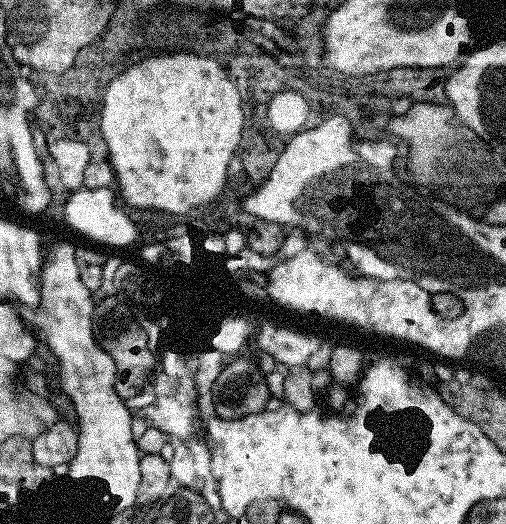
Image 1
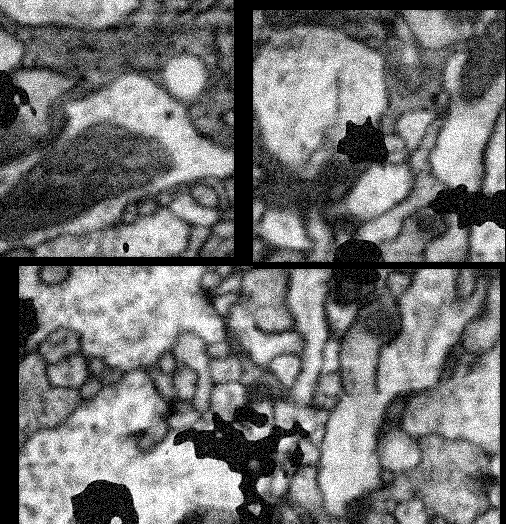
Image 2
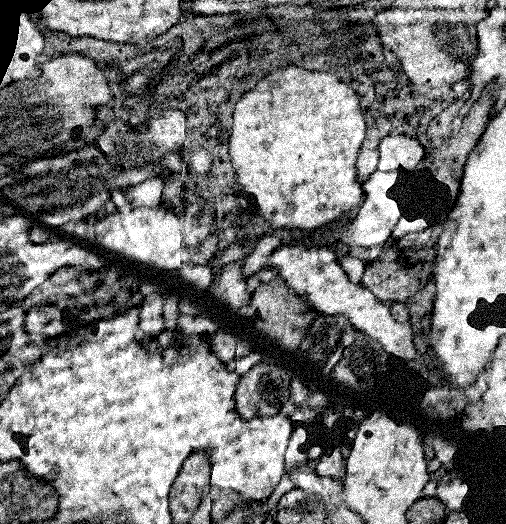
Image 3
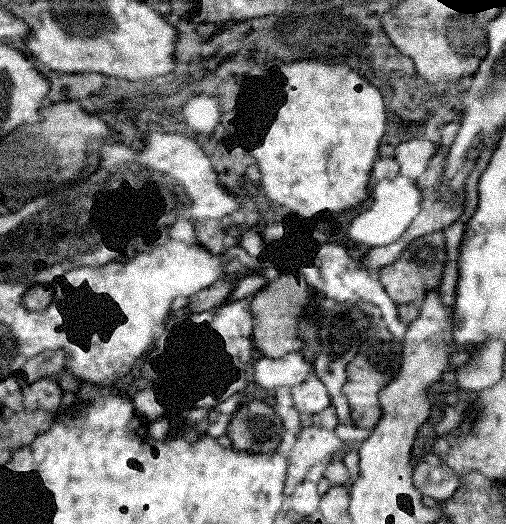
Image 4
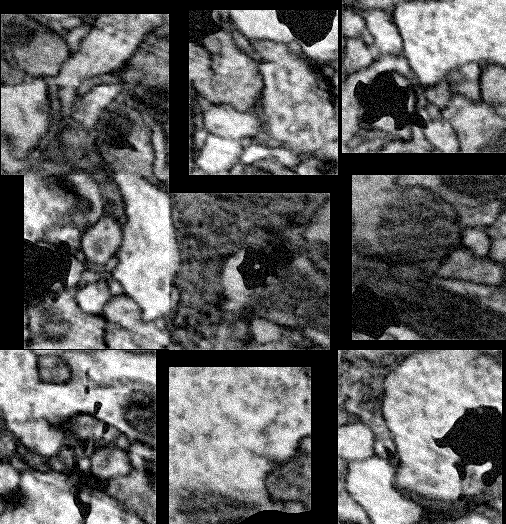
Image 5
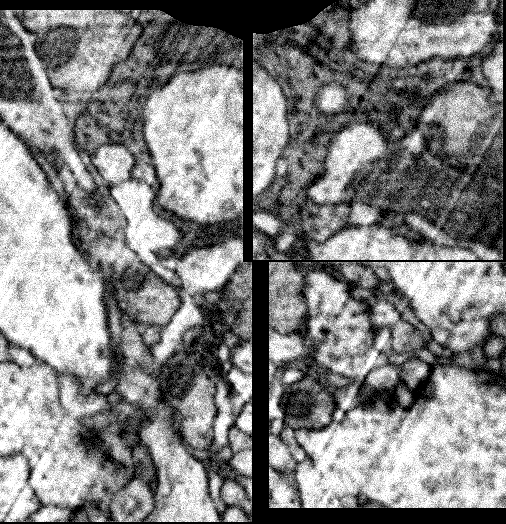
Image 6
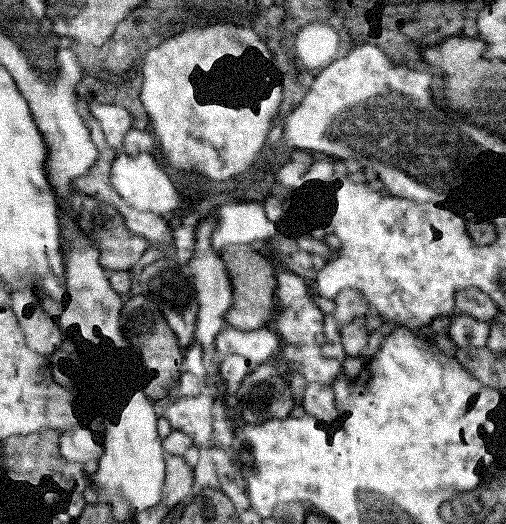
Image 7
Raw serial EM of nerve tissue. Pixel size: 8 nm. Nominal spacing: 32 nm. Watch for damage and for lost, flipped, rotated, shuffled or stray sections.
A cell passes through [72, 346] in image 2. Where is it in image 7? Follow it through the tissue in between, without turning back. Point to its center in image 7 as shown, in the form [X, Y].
[476, 303]

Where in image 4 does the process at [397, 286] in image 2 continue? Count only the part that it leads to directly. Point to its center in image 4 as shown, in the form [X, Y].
[406, 313]

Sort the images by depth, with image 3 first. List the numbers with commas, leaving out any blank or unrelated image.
3, 5, 6, 4, 1, 7, 2

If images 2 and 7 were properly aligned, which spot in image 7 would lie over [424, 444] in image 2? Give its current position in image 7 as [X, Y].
[57, 435]

